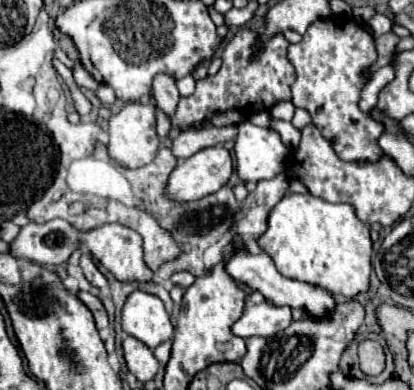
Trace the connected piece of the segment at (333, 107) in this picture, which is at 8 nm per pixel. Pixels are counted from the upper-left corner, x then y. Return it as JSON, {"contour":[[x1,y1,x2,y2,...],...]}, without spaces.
{"contour":[[319,19,309,25,299,43,289,45,287,59,297,71,297,81,291,87,291,103,311,115,313,125,333,145,337,157,347,163,375,163,385,157,377,143,385,133,385,125,359,107,361,91,371,81,369,69,377,61,375,41,365,23,357,19,345,23]]}

